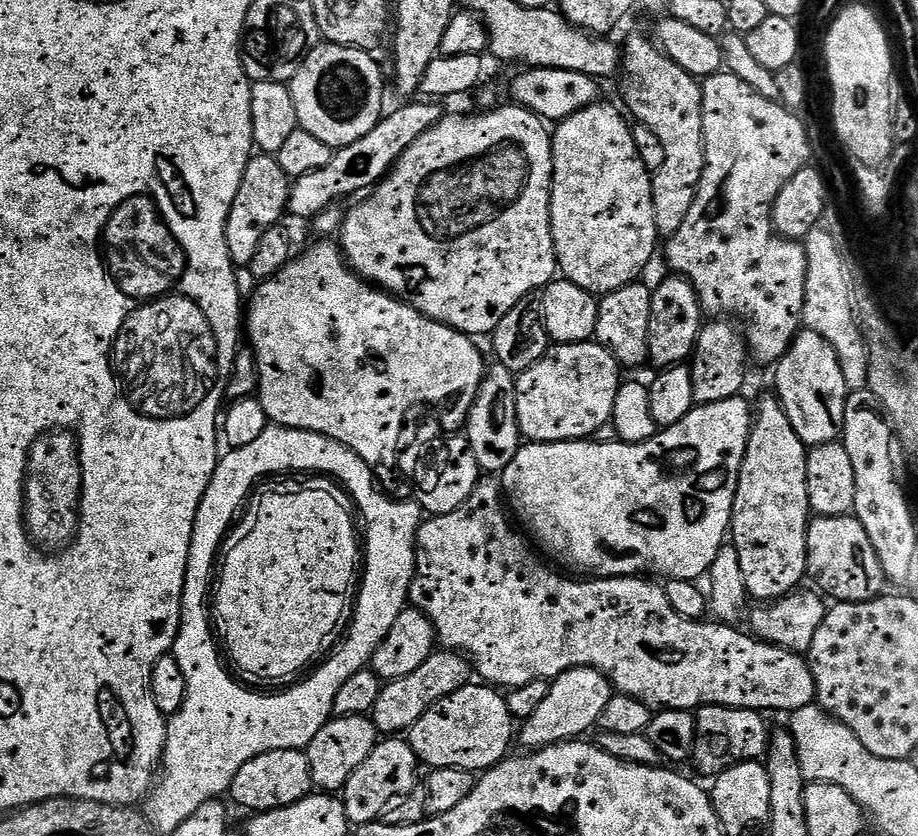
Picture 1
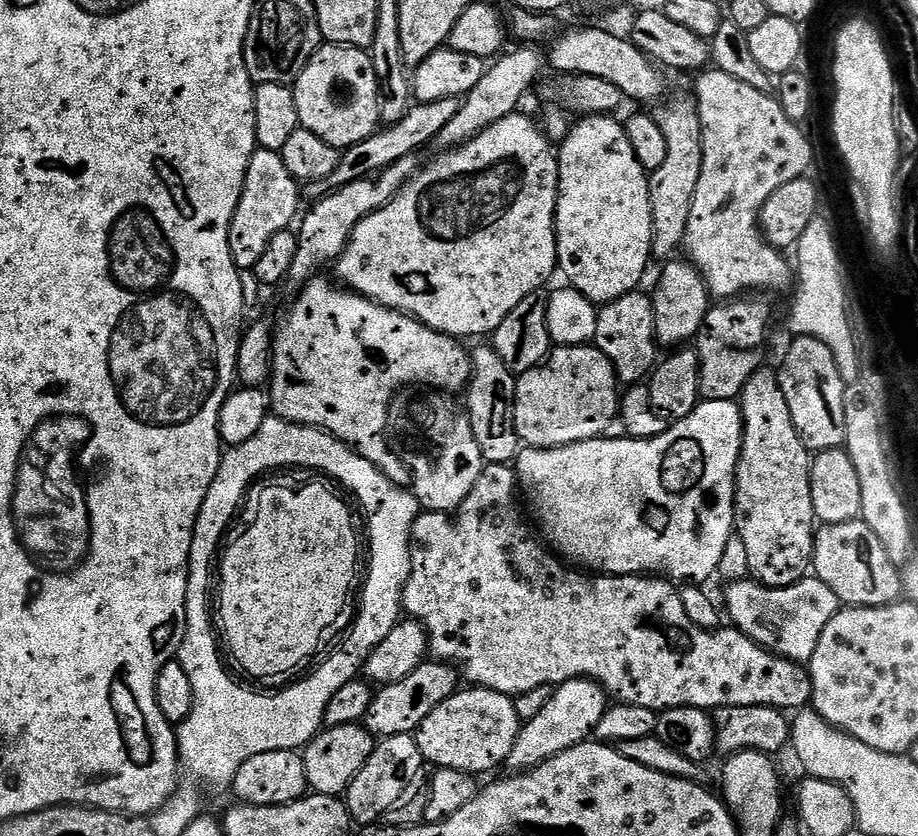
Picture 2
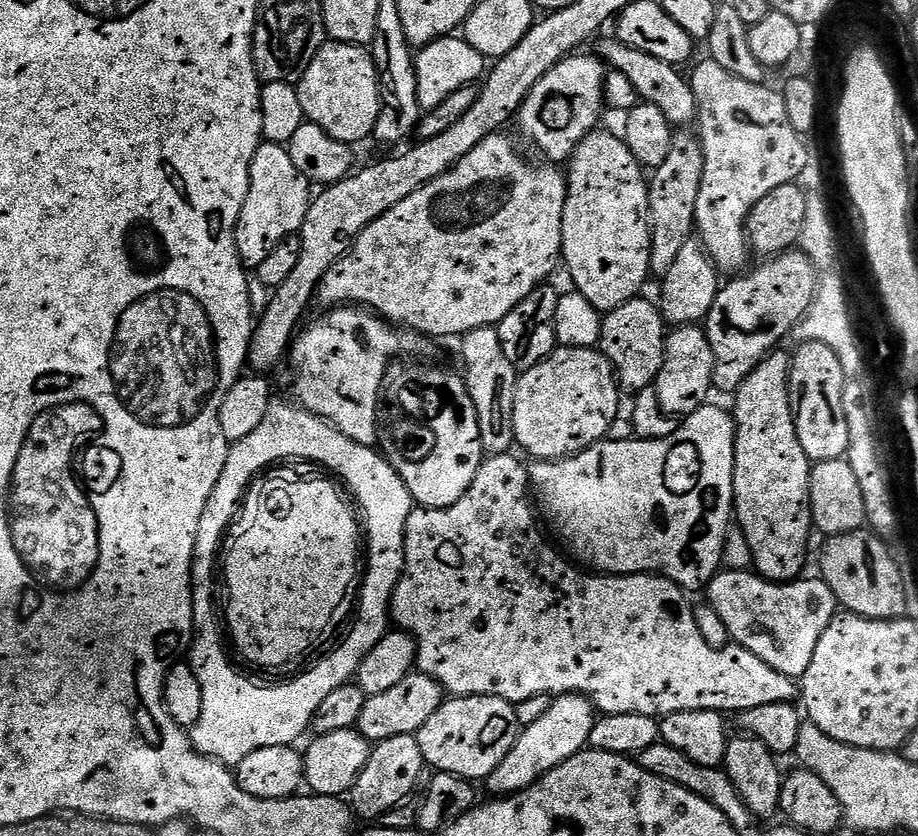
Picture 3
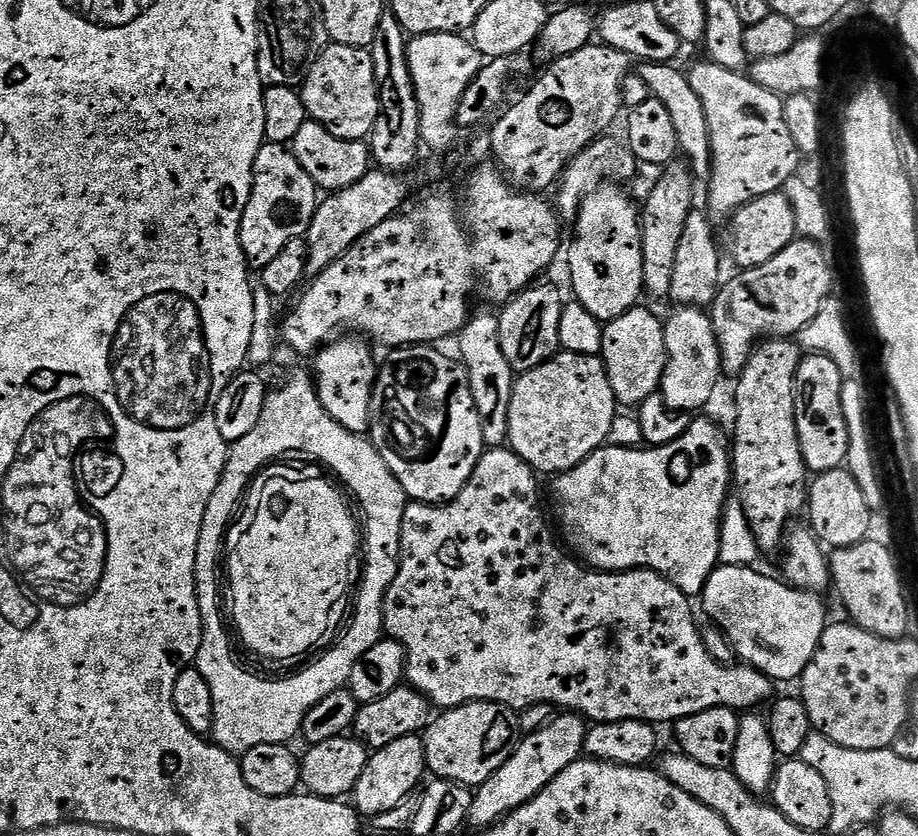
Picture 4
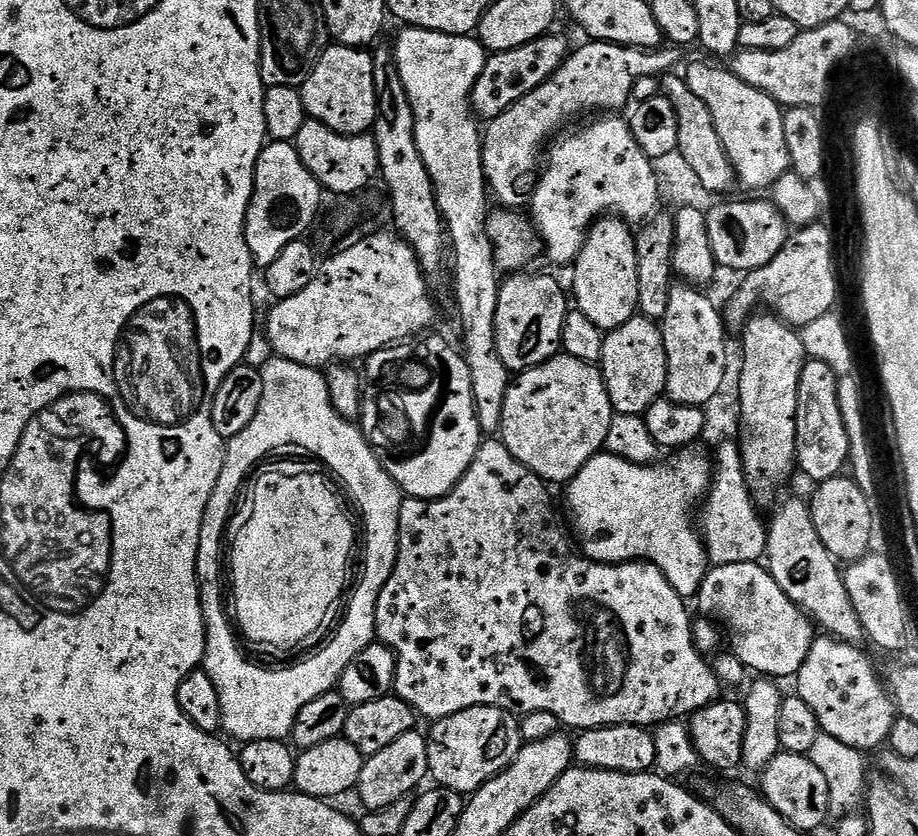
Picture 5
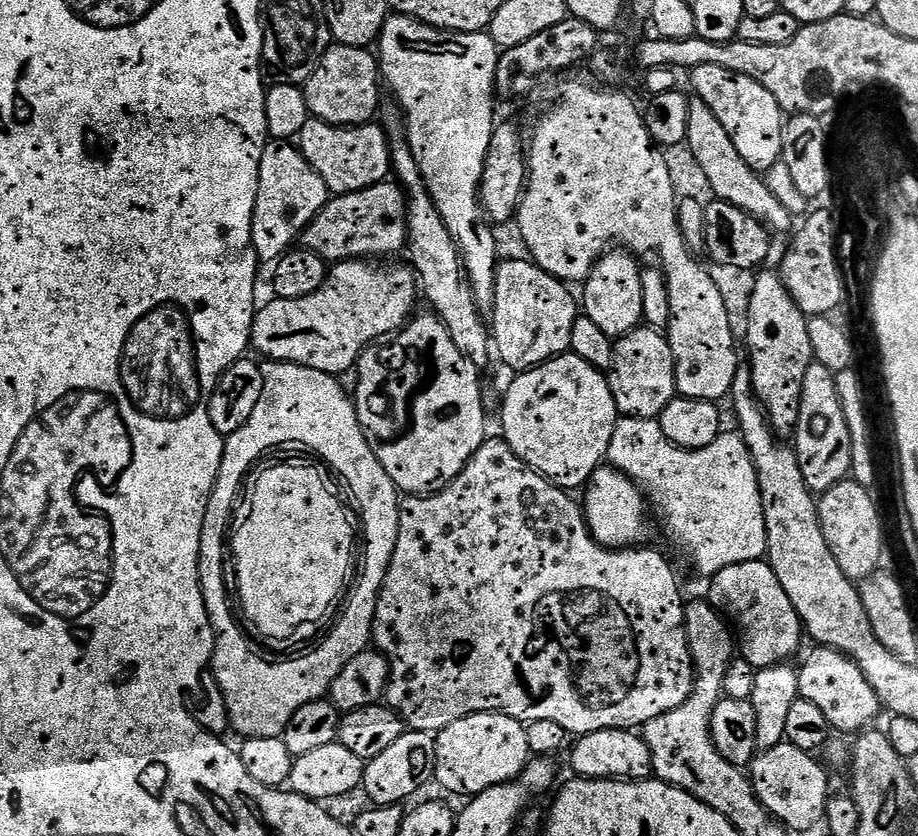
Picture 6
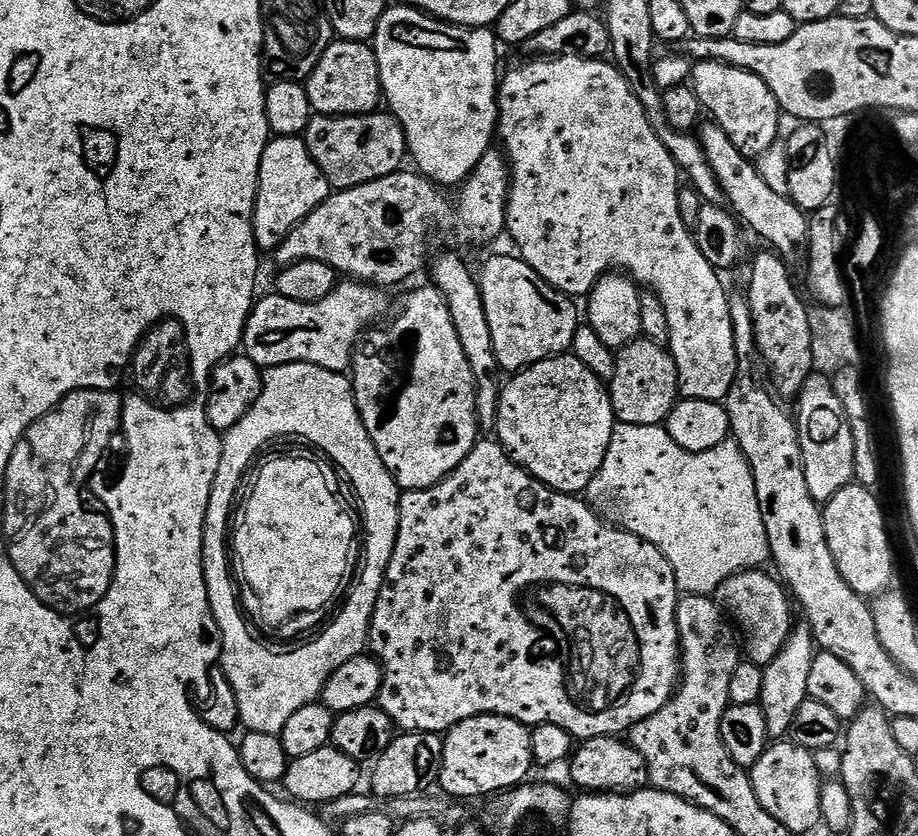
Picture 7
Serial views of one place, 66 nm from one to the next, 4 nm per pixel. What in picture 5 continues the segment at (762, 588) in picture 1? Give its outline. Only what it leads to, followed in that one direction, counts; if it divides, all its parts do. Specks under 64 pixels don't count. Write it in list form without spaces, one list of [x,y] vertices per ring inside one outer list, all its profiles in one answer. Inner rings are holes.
[[[775,314],[760,315],[753,315],[747,321],[749,324],[745,326],[742,336],[745,362],[741,374],[742,431],[738,443],[752,499],[757,505],[763,506],[777,503],[776,491],[798,468],[798,382],[802,382],[802,370],[810,357],[797,329],[784,323]]]

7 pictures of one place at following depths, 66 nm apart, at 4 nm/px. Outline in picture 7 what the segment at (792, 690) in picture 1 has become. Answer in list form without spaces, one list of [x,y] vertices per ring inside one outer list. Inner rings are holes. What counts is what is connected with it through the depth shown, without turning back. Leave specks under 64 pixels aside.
[[[484,438],[477,439],[476,445],[470,450],[468,457],[445,480],[439,480],[432,488],[414,488],[405,491],[401,495],[398,538],[394,546],[394,554],[390,558],[390,566],[382,577],[381,584],[384,585],[378,588],[375,593],[376,604],[372,608],[372,621],[368,631],[368,648],[371,655],[379,660],[380,668],[384,671],[378,697],[378,707],[392,719],[393,725],[401,733],[434,732],[444,734],[447,733],[449,728],[454,727],[455,724],[462,722],[466,718],[474,718],[475,716],[508,716],[525,726],[535,726],[537,724],[562,726],[562,730],[569,732],[577,741],[583,742],[593,740],[599,736],[619,737],[621,734],[631,730],[638,722],[650,718],[650,714],[658,714],[658,710],[662,710],[662,706],[666,706],[669,698],[676,693],[680,679],[680,635],[676,625],[678,589],[674,578],[674,570],[670,566],[670,562],[666,562],[664,555],[654,546],[650,546],[650,542],[646,542],[642,538],[635,536],[635,534],[625,531],[620,526],[611,528],[610,525],[603,524],[596,516],[600,517],[597,509],[593,508],[587,499],[581,498],[576,494],[555,492],[553,488],[546,487],[541,480],[535,480],[527,470],[515,464],[512,457],[508,455],[508,451],[492,438],[489,438],[489,440],[484,440]]]

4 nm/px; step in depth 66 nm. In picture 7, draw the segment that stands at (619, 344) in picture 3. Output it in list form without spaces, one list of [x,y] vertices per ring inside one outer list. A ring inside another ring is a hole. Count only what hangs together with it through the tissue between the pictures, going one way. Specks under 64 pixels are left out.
[[[641,338],[630,341],[616,352],[616,369],[610,382],[610,395],[612,409],[619,423],[663,425],[674,410],[680,396],[680,379],[671,351],[661,344],[652,338]]]

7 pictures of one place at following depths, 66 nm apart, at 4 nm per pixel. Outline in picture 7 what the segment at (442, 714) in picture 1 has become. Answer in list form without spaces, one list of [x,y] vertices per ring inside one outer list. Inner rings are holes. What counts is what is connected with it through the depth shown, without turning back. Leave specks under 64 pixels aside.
[[[475,716],[474,718],[466,718],[462,722],[458,722],[454,727],[449,728],[443,737],[444,749],[442,750],[442,766],[440,767],[439,787],[444,787],[444,792],[448,796],[457,796],[460,800],[472,800],[475,796],[488,796],[491,792],[507,793],[509,790],[525,783],[529,779],[528,771],[534,768],[532,759],[532,734],[525,725],[520,724],[516,720],[512,720],[508,716]]]

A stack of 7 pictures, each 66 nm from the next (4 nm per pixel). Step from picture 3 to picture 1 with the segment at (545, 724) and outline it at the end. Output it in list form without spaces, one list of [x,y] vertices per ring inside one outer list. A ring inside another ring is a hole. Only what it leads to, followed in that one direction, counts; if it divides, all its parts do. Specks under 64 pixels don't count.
[[[571,668],[570,670],[566,670],[561,676],[557,676],[555,680],[551,681],[548,685],[548,693],[546,694],[546,698],[538,705],[538,710],[534,710],[534,714],[530,714],[530,718],[526,721],[523,721],[521,730],[518,732],[518,744],[521,744],[521,749],[524,750],[535,750],[537,748],[545,748],[546,746],[550,746],[551,744],[562,744],[570,740],[575,740],[577,738],[583,737],[583,732],[588,732],[591,728],[595,729],[597,725],[600,723],[600,719],[602,718],[602,710],[606,710],[606,702],[610,702],[610,698],[614,694],[614,689],[612,687],[611,680],[608,677],[604,676],[598,670],[594,670],[593,668]]]

